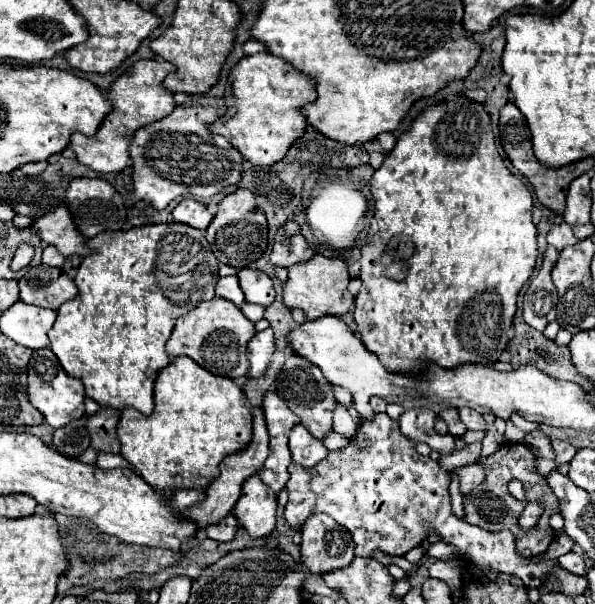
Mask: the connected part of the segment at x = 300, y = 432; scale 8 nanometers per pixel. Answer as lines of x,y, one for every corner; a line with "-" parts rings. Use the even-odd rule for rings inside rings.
294,425
290,431
290,453
294,463
310,469
328,455
328,449
322,445
320,439
312,437
302,425

